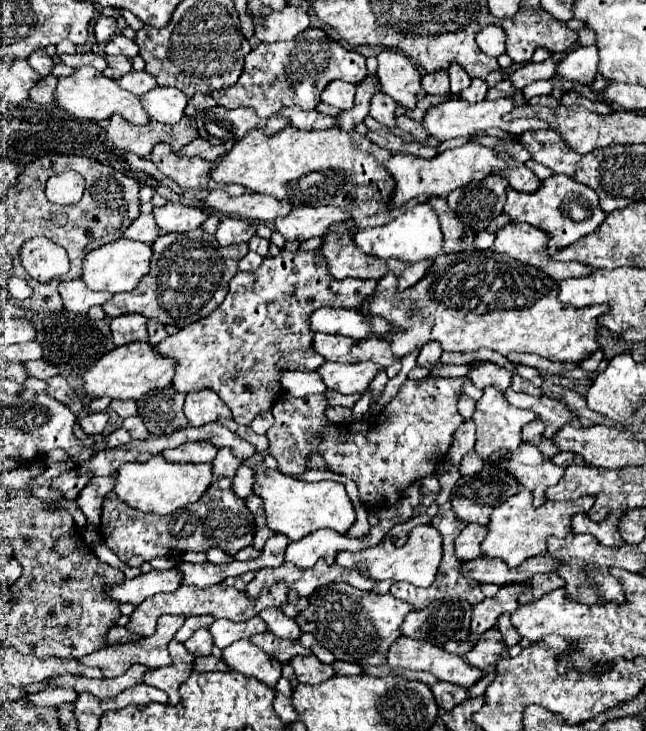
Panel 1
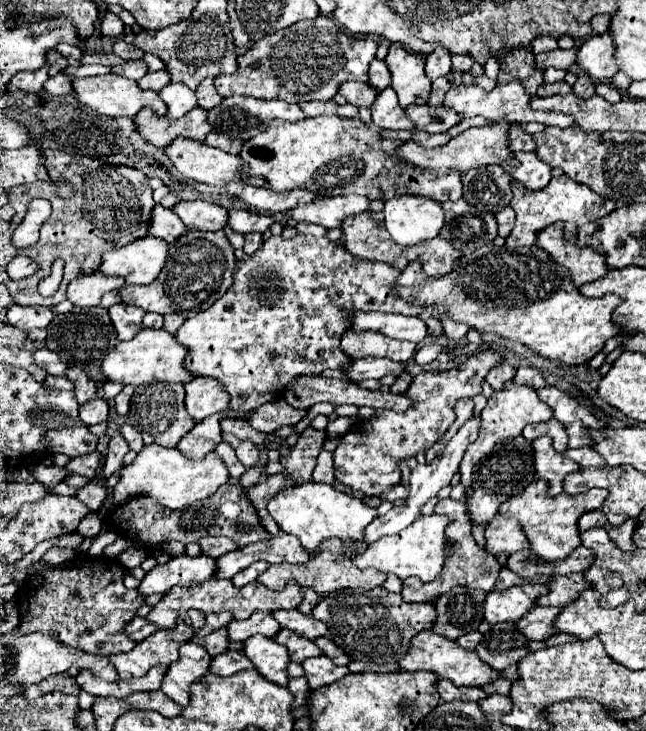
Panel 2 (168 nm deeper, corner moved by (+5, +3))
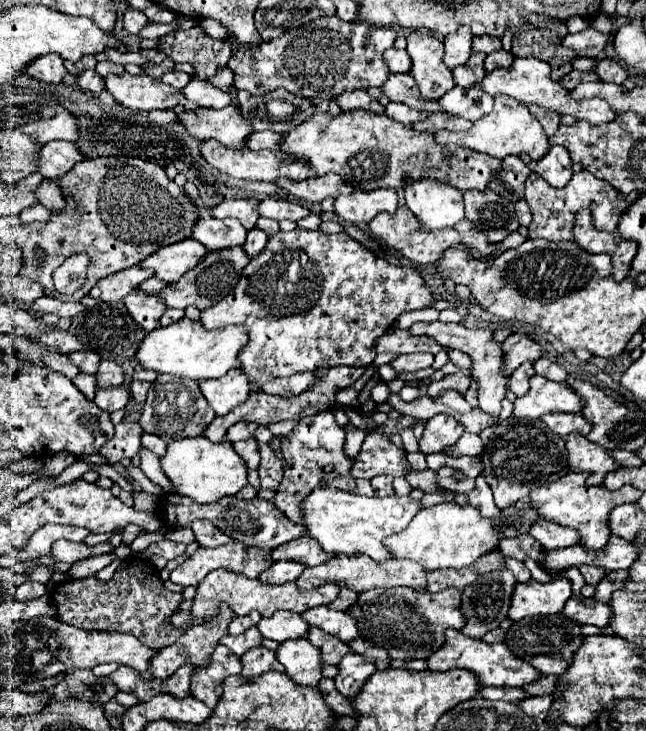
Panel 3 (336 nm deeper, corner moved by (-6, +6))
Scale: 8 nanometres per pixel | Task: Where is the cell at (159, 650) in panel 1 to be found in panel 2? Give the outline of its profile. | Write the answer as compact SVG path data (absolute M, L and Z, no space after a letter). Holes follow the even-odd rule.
M191 611L191 623L187 617L179 619L175 629L157 631L145 641L141 641L133 651L125 655L113 655L109 661L119 671L121 679L143 677L151 667L161 663L175 663L179 661L179 647L195 637L195 633L205 625L205 615L201 611Z

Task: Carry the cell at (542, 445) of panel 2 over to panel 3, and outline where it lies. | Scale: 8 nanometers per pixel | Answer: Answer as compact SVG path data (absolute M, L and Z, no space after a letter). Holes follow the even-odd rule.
M576 432L568 434L566 448L568 448L568 466L570 466L570 470L590 472L588 484L600 486L606 472L612 472L612 470L620 468L608 456L608 452L602 446L588 442L584 436L580 436Z

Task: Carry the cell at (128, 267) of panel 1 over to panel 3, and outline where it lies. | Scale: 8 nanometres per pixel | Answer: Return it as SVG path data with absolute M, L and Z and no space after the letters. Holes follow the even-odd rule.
M180 240L176 244L158 248L152 256L144 258L138 266L140 268L152 268L154 276L164 282L176 282L182 274L186 274L190 268L194 268L204 256L206 248L196 240Z

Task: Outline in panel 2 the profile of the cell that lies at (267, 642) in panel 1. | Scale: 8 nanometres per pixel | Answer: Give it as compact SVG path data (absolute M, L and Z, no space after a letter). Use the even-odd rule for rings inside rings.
M289 629L279 631L279 635L273 637L273 639L289 649L291 661L295 661L295 663L303 663L303 661L309 659L309 657L321 655L321 649L319 649L313 641L309 641L309 639L301 637L301 635L297 635L297 633L289 631Z

